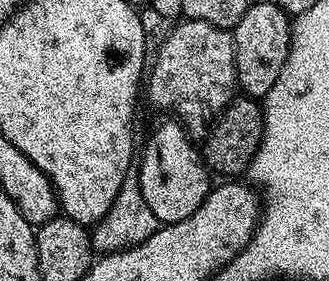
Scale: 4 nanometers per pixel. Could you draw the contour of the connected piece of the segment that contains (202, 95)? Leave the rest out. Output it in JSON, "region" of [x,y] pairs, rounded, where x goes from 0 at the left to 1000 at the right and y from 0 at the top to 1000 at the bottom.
{"region":[[[562,68],[498,142],[498,160],[474,185],[474,217],[459,217],[462,274],[444,285],[444,342],[486,384],[547,384],[584,399],[596,370],[623,384],[644,420],[666,416],[702,374],[711,331],[720,324],[717,292],[717,153],[705,146],[705,114],[690,100],[666,100],[638,78]]]}

